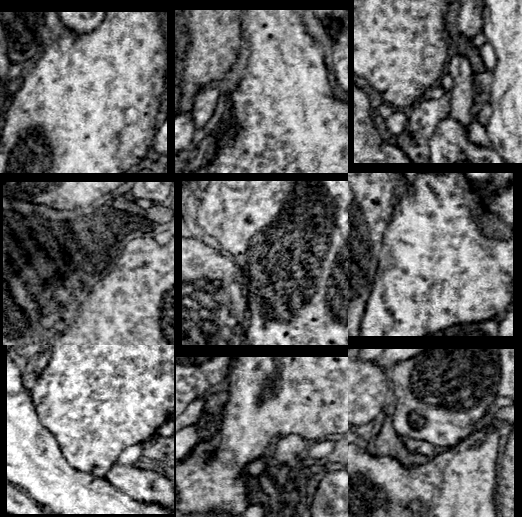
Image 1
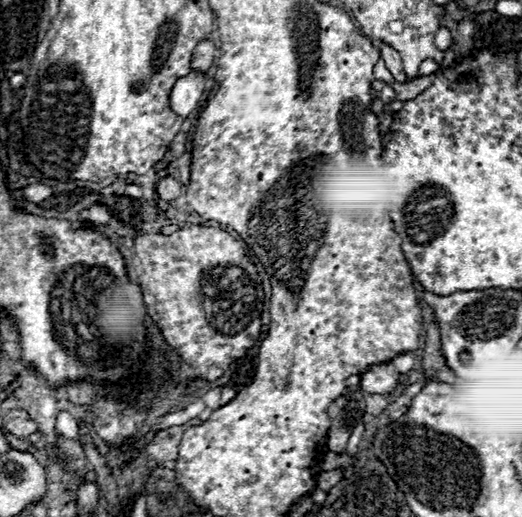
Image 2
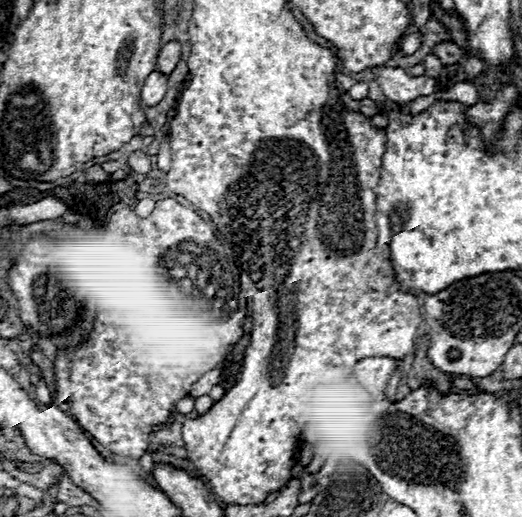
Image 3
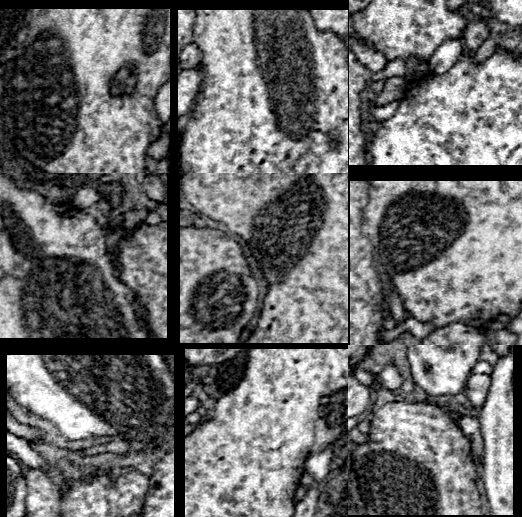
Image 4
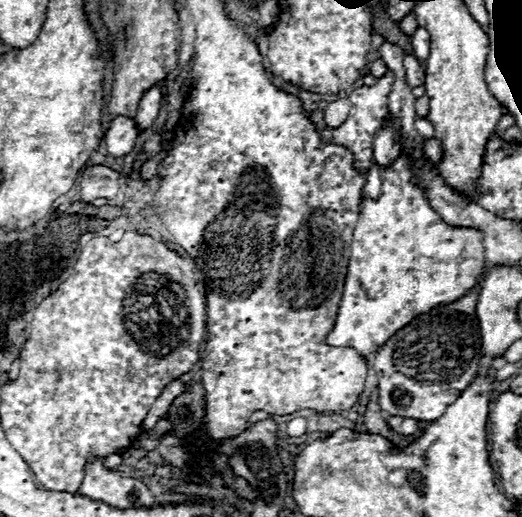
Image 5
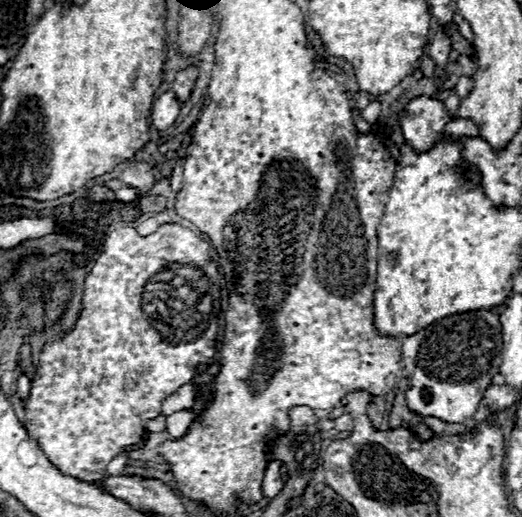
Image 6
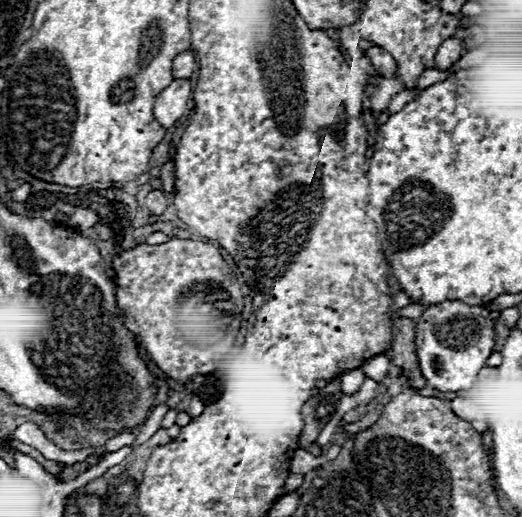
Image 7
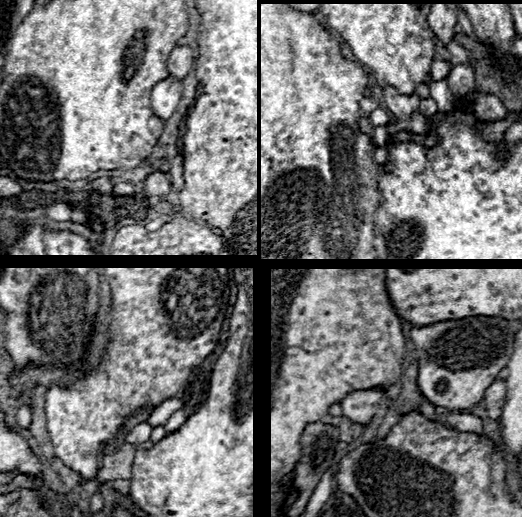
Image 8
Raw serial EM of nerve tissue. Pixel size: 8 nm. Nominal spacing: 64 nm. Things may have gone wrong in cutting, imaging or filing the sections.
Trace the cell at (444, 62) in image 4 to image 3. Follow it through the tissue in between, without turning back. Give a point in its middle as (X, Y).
(410, 44)

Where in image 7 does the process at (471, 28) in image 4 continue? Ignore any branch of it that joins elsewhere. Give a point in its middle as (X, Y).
(475, 37)

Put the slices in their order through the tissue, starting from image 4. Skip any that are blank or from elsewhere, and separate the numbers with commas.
4, 7, 2, 8, 3, 6, 1, 5

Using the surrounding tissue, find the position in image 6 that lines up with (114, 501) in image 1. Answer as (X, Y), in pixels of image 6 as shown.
(108, 503)

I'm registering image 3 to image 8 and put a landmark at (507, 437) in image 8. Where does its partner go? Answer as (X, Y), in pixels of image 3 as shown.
(521, 400)

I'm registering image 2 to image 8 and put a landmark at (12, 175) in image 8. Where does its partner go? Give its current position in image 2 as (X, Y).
(35, 184)

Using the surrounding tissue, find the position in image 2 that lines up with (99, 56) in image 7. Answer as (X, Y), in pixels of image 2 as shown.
(119, 47)

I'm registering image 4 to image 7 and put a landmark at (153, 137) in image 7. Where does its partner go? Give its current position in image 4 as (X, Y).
(152, 134)

